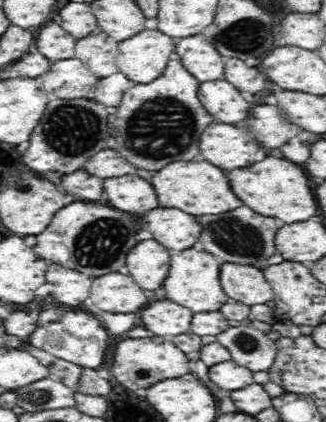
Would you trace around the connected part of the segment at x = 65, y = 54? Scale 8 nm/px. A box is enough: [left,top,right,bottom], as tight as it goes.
[34,22,77,61]

